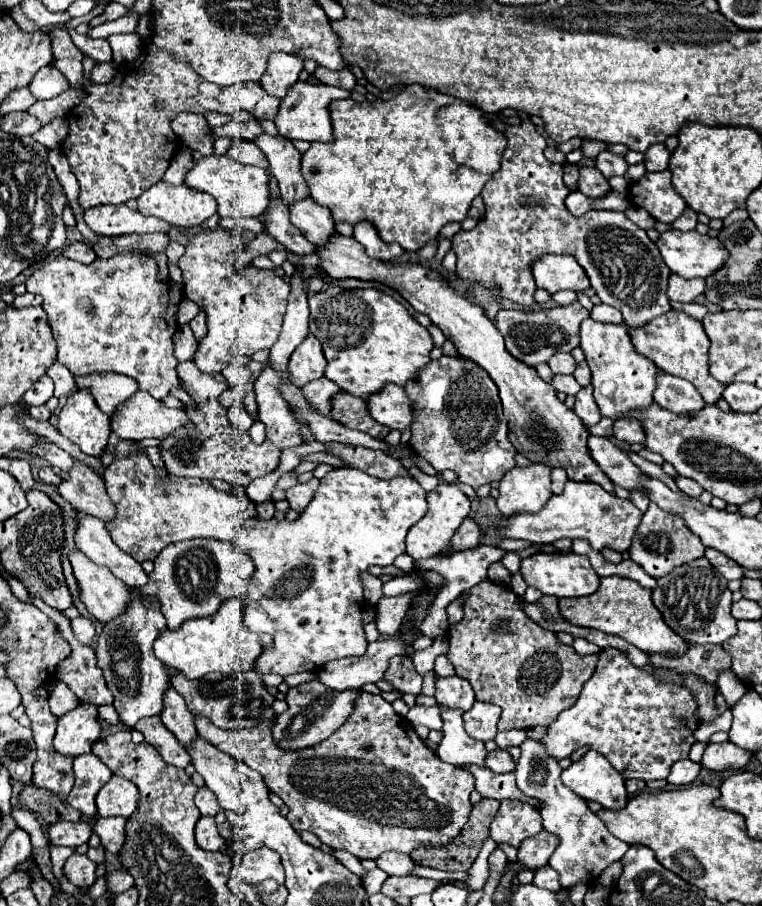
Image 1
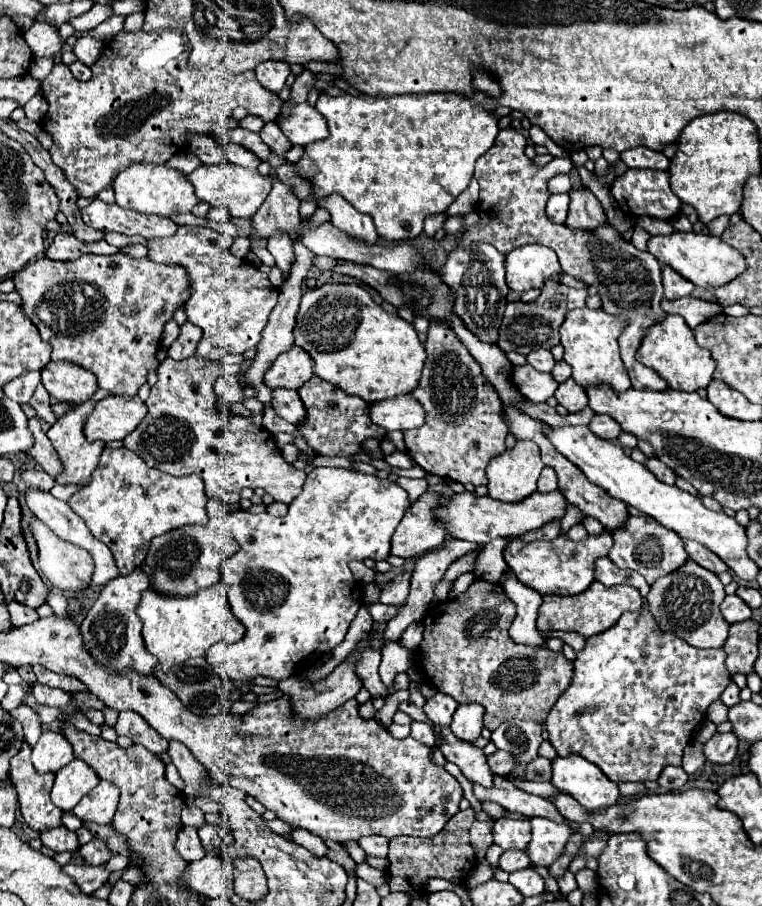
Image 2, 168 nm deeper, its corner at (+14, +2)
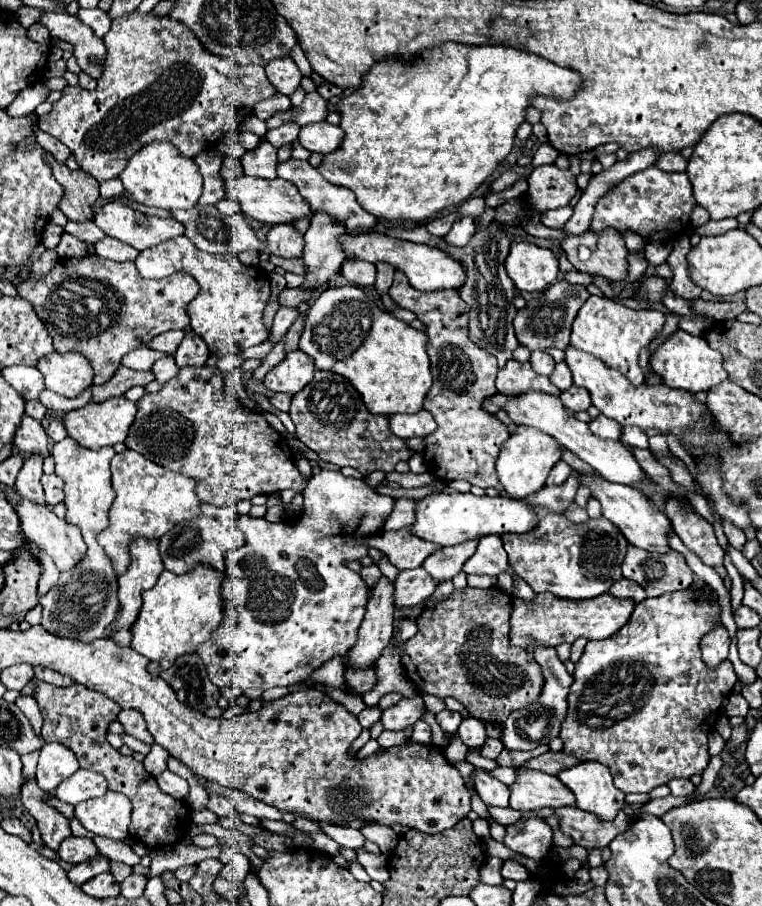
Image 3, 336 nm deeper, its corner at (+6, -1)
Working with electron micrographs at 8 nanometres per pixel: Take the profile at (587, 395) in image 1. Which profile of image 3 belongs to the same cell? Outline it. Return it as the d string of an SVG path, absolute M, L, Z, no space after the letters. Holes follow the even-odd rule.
M571 385L567 391L563 391L561 395L561 401L567 409L571 411L587 411L587 407L591 405L591 397L589 393L583 389L583 387L577 387L577 385Z

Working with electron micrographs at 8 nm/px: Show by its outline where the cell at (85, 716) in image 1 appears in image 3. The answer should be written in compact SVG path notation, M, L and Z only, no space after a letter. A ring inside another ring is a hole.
M45 743L39 751L37 785L45 793L53 793L57 785L79 769L75 753L59 743Z

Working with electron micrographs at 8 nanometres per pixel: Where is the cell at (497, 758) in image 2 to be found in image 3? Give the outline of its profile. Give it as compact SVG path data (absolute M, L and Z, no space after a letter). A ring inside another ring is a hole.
M549 751L549 753L543 753L543 755L527 761L525 765L527 765L529 769L541 769L541 771L545 771L545 773L549 773L549 775L557 775L561 769L573 767L573 765L577 765L577 763L581 763L581 761L577 761L577 757L573 757L573 755L567 755L567 753L563 753L563 751L559 751L559 753Z

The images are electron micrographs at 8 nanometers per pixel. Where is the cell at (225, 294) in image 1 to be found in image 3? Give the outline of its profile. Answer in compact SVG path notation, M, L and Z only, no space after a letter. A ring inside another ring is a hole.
M187 237L169 239L157 247L145 249L135 259L135 265L143 278L161 279L177 271L193 275L201 287L199 295L187 305L189 325L193 333L205 339L211 355L241 353L253 345L263 343L269 333L263 325L263 309L271 295L269 277L259 267L245 267L235 255L223 257L199 251Z

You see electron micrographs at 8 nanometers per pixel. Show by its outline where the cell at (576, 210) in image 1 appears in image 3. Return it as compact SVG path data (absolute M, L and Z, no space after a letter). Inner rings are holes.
M571 207L551 209L551 211L541 213L541 223L543 223L545 227L551 227L551 229L563 229L563 225L565 225L567 219L571 217L571 213L573 213Z

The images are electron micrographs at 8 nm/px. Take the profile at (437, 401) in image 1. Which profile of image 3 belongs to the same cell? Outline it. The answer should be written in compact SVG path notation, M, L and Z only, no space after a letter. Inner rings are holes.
M395 271L389 297L403 309L409 309L423 323L427 335L427 353L431 359L433 385L425 397L425 409L437 421L437 431L429 437L423 461L427 471L439 481L465 479L477 487L495 487L501 491L497 481L495 461L501 443L509 439L507 427L493 415L481 409L481 401L495 395L497 359L479 349L469 339L469 305L459 297L457 291L433 291L423 293L409 285L405 273Z

